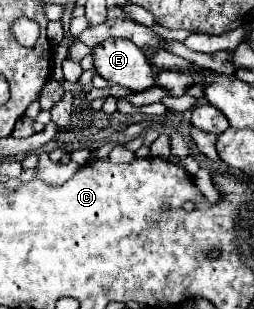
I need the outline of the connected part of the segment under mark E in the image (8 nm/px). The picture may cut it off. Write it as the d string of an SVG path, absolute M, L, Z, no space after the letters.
M107 39L107 41L99 43L93 49L93 65L95 65L95 71L103 79L107 79L109 83L123 85L131 91L145 91L145 89L153 87L153 83L155 83L155 77L153 77L153 71L151 71L151 65L149 65L145 53L129 39Z

